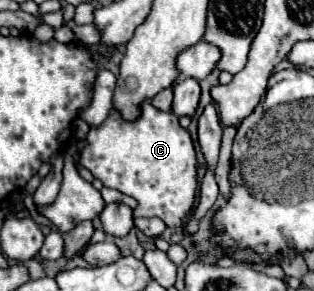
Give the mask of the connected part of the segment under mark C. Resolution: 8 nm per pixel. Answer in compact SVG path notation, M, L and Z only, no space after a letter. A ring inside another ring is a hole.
M144 103L142 117L128 123L122 121L118 111L112 111L100 127L90 127L86 139L88 147L80 155L80 165L106 187L134 197L138 201L134 217L158 217L172 229L184 225L184 219L196 207L198 169L192 137L180 127L174 113L162 113L152 103Z

